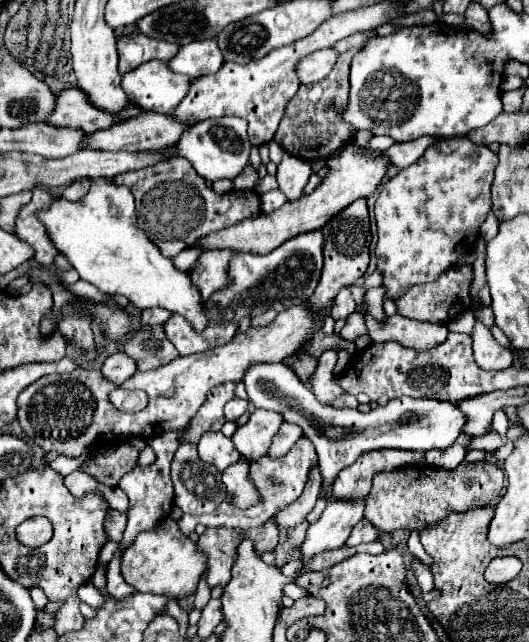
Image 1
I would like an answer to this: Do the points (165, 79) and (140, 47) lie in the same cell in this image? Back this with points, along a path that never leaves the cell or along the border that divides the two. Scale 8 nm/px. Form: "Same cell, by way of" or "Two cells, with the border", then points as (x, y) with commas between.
Two cells, with the border (122, 75), (151, 60), (162, 60), (166, 63)

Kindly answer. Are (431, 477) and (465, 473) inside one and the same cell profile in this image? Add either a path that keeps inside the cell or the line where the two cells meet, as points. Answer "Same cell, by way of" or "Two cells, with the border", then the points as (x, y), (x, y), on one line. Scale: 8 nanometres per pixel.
Same cell, by way of (448, 474)

